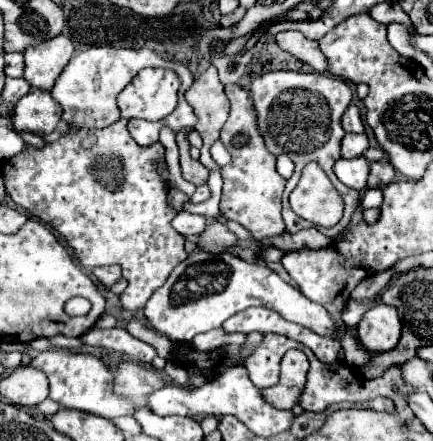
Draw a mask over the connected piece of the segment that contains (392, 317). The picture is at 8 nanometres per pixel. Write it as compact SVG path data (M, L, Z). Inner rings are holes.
M376 303L362 315L360 323L356 325L356 337L360 337L360 345L364 345L364 349L370 353L384 353L396 347L400 329L402 323L396 309L392 305Z

